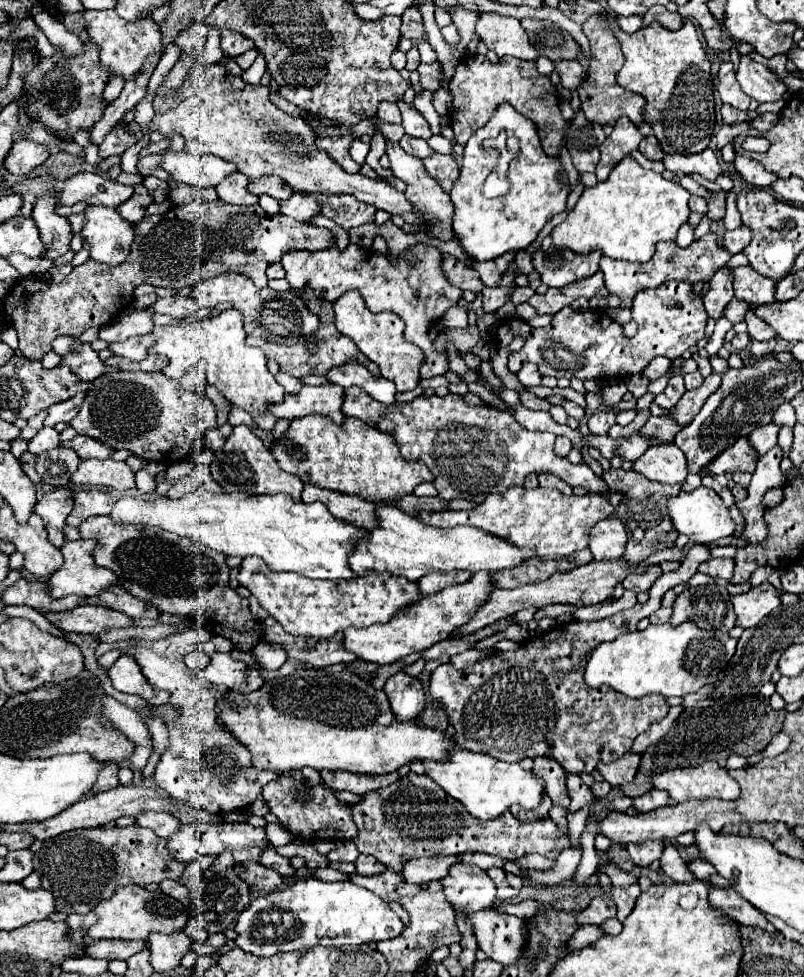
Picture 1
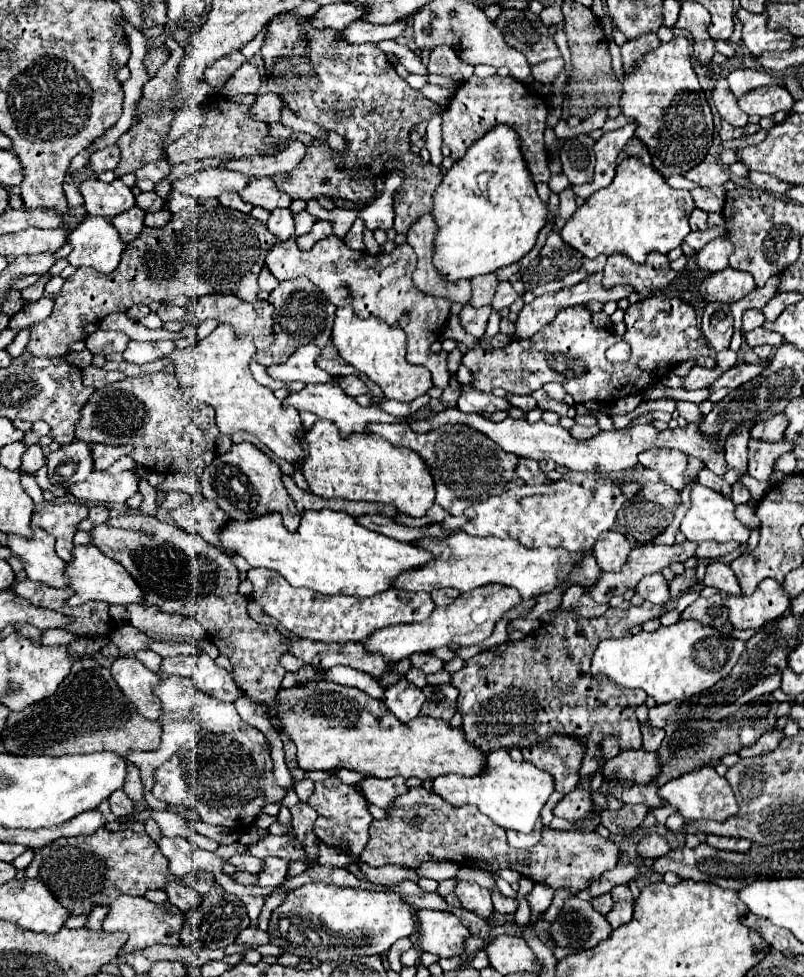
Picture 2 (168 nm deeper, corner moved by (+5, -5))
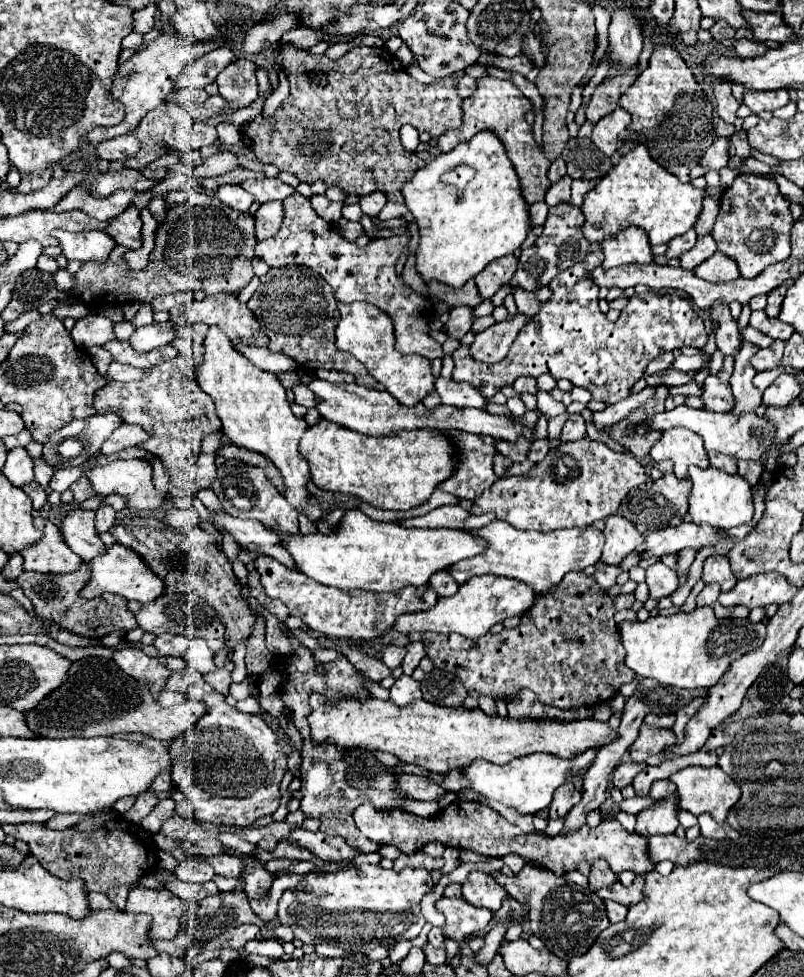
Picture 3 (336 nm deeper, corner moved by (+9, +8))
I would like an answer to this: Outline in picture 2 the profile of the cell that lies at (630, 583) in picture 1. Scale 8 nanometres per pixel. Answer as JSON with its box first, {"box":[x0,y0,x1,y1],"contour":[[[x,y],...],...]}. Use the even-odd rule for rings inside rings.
{"box":[637,574,669,604],"contour":[[[651,574],[643,578],[637,586],[637,594],[643,600],[649,600],[653,604],[665,604],[669,600],[669,582],[663,578],[663,574]]]}

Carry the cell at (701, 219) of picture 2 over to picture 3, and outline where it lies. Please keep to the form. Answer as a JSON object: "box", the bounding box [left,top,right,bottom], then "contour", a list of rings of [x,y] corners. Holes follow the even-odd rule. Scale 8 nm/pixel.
{"box":[695,197,719,235],"contour":[[[705,197],[703,199],[703,209],[699,213],[699,223],[695,223],[695,231],[697,235],[707,235],[711,233],[713,225],[715,225],[715,219],[717,219],[717,213],[719,213],[719,201],[711,199],[711,197]]]}

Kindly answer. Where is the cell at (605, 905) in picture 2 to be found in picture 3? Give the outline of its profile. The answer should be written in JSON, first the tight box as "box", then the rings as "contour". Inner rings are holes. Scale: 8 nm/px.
{"box":[589,861,615,893],"contour":[[[595,861],[591,865],[591,875],[589,875],[589,891],[597,893],[601,887],[611,887],[615,883],[615,873],[609,869],[607,861]]]}

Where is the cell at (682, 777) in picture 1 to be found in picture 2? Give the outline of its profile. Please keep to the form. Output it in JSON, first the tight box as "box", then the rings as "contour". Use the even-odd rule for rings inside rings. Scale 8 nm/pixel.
{"box":[659,768,739,822],"contour":[[[697,768],[687,772],[659,788],[659,798],[667,800],[671,806],[679,810],[685,820],[715,820],[725,822],[733,814],[737,814],[739,806],[729,782],[715,772],[715,768]]]}

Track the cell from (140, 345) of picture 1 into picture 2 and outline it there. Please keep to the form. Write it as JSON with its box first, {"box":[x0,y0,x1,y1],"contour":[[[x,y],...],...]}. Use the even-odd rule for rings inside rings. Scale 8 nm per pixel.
{"box":[123,342,175,364],"contour":[[[129,342],[127,350],[123,352],[123,358],[133,364],[147,364],[157,358],[167,356],[175,350],[173,342]]]}

